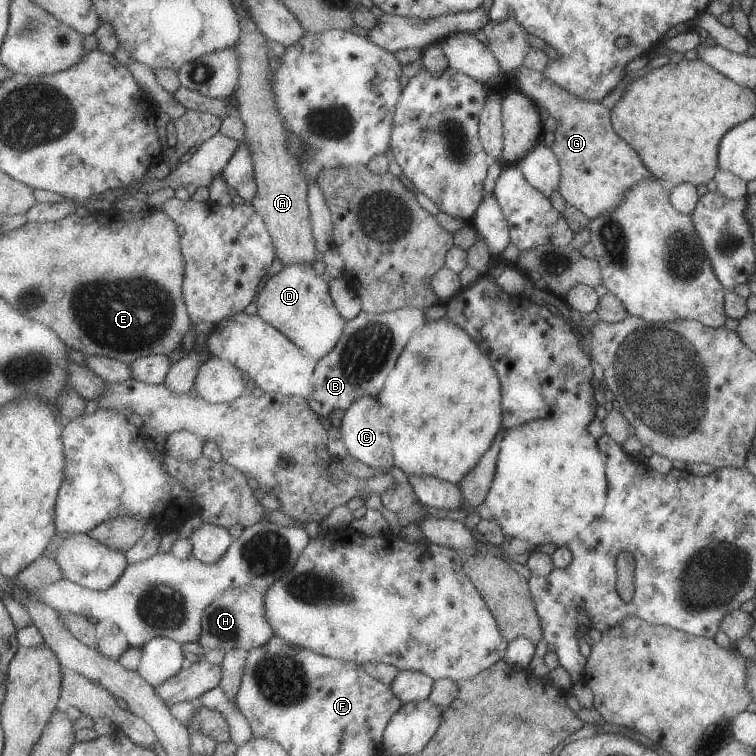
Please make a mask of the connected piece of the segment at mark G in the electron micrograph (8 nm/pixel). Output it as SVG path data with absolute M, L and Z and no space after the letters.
M523 65L510 74L515 76L517 88L523 94L556 119L557 128L553 132L553 146L550 149L560 166L557 191L567 205L578 208L591 220L605 210L615 210L629 186L653 177L635 150L613 132L609 109L591 100L575 98L567 90L549 82L542 73Z

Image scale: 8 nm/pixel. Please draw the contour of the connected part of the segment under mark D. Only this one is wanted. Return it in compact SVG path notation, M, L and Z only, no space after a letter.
M289 264L273 275L258 294L257 313L281 330L297 346L320 361L337 346L347 319L337 310L327 275L317 274L310 264Z

